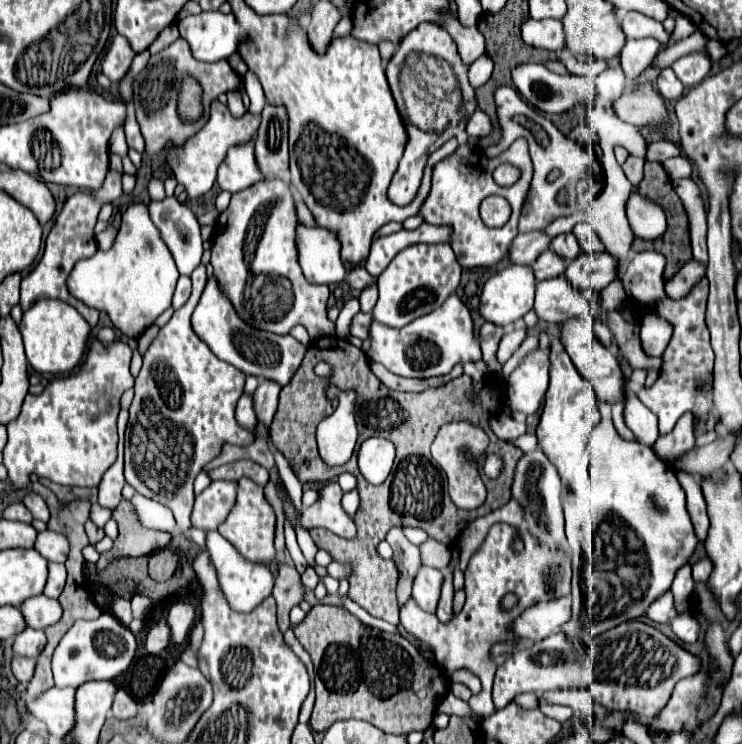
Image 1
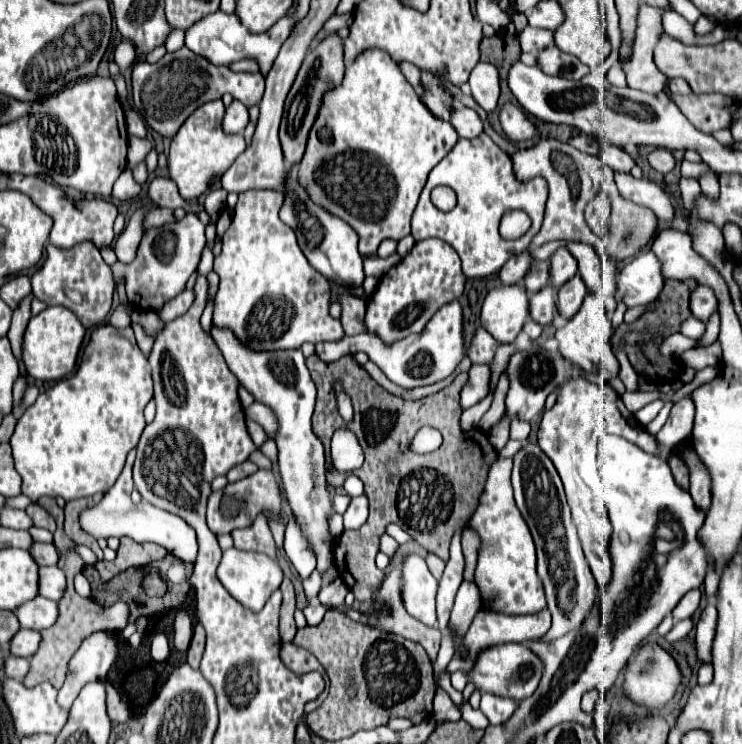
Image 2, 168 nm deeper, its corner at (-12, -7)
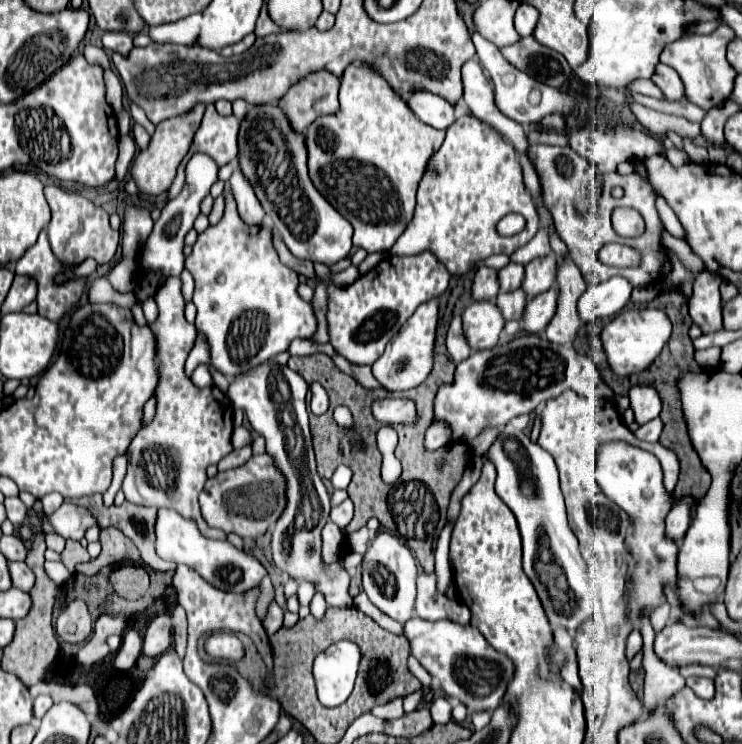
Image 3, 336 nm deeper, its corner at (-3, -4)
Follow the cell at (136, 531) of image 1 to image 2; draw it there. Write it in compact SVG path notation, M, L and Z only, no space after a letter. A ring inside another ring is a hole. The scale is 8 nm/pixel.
M130 537L120 539L118 555L114 561L102 561L94 567L98 569L102 581L110 581L114 575L130 569L130 567L144 567L152 561L160 561L166 555L166 549L156 543L136 543Z

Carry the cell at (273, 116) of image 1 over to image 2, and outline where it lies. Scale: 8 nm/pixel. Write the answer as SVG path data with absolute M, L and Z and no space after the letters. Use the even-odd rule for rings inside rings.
M328 33L328 37L318 43L310 53L306 55L296 81L288 93L286 105L284 105L284 117L280 125L280 143L284 151L284 159L288 163L300 163L304 155L304 147L308 141L308 133L316 121L316 113L320 111L320 101L324 93L328 93L332 87L338 87L344 77L344 59L342 59L342 39L336 33Z

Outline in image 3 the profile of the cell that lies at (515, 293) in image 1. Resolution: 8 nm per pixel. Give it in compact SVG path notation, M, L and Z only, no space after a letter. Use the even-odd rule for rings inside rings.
M473 302L463 312L463 330L469 346L475 350L493 348L503 326L505 318L495 302Z

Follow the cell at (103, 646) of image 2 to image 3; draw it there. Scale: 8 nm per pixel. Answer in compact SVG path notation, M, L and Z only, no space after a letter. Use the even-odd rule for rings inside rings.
M37 696L37 698L35 698L35 702L33 702L35 722L39 722L39 720L45 716L45 712L51 708L51 706L53 706L53 700L51 700L49 696Z

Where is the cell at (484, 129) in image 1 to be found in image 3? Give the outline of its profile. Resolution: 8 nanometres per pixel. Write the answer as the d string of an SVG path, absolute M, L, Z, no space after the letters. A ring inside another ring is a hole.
M417 90L407 98L407 102L409 102L411 110L415 112L415 116L433 128L447 130L455 122L453 104L449 104L445 98L441 98L437 94Z

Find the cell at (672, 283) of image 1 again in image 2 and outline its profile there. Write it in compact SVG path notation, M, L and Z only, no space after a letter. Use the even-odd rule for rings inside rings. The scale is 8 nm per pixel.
M698 285L696 291L694 291L692 297L690 297L692 315L694 315L696 319L700 319L700 321L706 323L706 321L716 313L716 307L718 307L716 303L718 303L718 301L716 301L712 289L710 289L710 287L704 287L704 285Z

